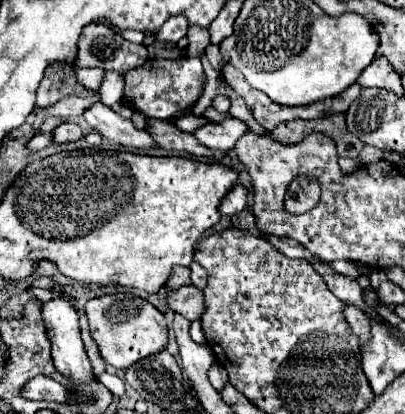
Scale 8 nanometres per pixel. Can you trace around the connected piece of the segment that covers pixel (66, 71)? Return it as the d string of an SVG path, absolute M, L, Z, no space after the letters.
M58 62L54 66L48 66L46 74L38 86L36 106L48 108L66 96L84 96L84 98L98 96L100 98L100 90L92 90L92 88L86 88L84 84L80 84L74 68L68 64Z

